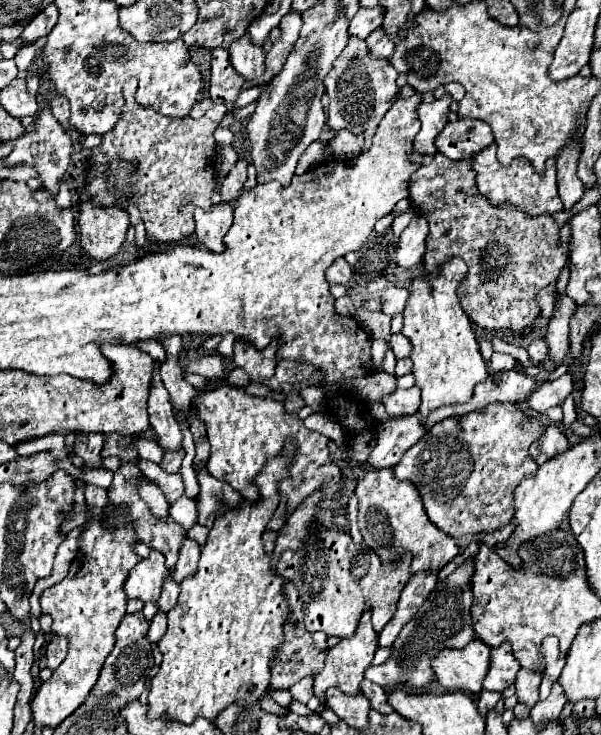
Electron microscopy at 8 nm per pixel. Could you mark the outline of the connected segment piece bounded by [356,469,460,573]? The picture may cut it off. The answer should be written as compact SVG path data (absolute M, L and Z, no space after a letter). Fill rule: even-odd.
M392 469L368 471L364 475L364 487L356 487L358 497L358 525L364 543L378 553L382 561L396 561L396 553L412 553L412 573L438 573L448 561L452 561L460 549L456 541L430 523L422 507L422 499L414 485L408 481L396 481Z

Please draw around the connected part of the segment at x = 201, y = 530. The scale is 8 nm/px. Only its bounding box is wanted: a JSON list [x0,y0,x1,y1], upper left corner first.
[186,523,208,547]

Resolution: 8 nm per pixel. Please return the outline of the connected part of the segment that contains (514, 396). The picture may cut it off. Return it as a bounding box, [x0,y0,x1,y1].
[426,371,536,427]

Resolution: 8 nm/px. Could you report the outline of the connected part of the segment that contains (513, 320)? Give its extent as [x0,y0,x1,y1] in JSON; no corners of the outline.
[408,153,568,331]

